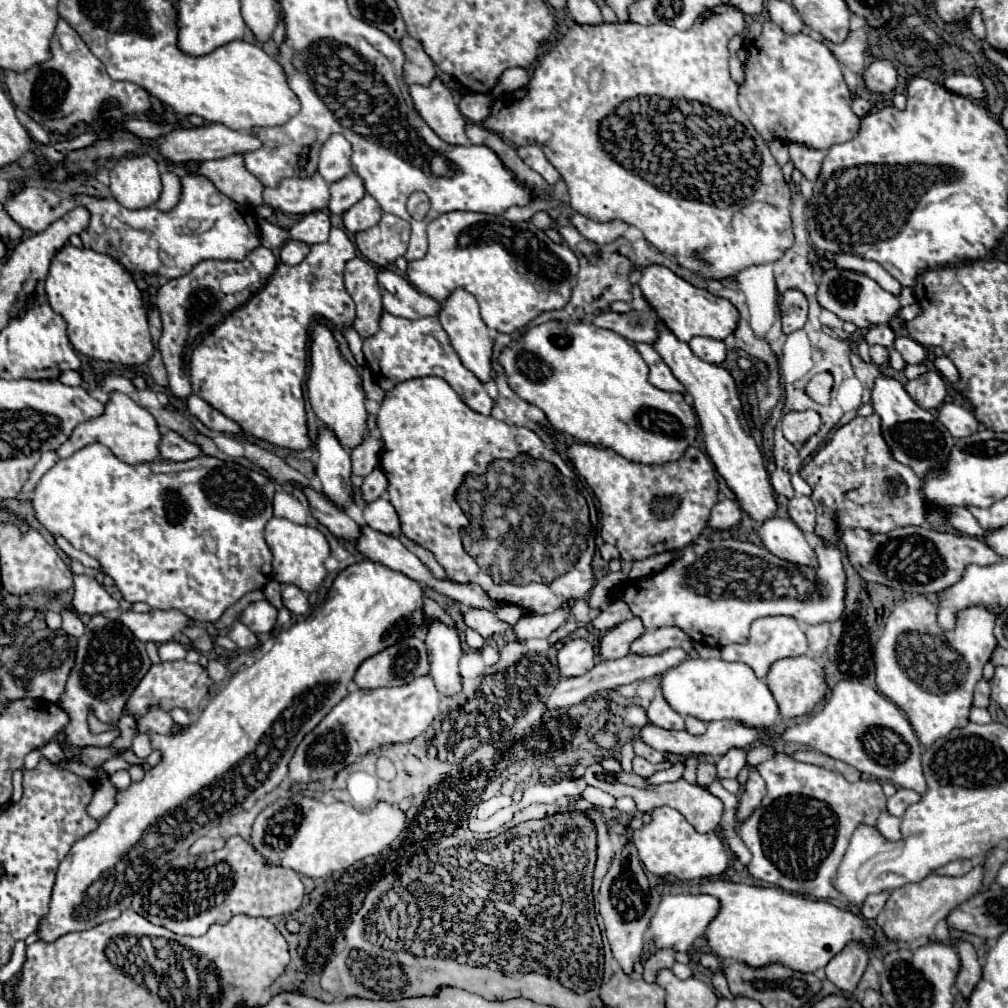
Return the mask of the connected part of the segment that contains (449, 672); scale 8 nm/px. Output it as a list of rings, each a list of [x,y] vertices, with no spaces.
[[[435,619],[427,629],[425,645],[429,651],[429,663],[431,663],[429,675],[433,677],[437,691],[445,697],[457,695],[461,691],[459,659],[463,653],[459,631],[449,629]]]

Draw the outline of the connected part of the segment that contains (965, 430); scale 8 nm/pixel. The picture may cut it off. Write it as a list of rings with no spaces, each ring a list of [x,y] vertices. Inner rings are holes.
[[[945,403],[939,409],[939,421],[947,427],[947,431],[955,439],[969,437],[969,435],[977,433],[977,429],[979,429],[979,423],[973,417],[973,413],[961,405],[955,405],[955,403]]]

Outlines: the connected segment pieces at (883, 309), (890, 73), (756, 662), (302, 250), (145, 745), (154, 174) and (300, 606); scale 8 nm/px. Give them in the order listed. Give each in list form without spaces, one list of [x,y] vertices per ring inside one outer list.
[[[849,269],[823,271],[821,283],[817,289],[817,299],[819,299],[821,307],[833,311],[843,321],[855,323],[859,329],[867,329],[869,325],[887,325],[899,313],[899,309],[915,303],[915,295],[913,295],[911,287],[903,287],[903,291],[899,295],[893,295],[893,293],[881,289],[871,277],[857,273],[857,271],[849,271]]]
[[[873,61],[865,71],[865,87],[871,93],[891,93],[897,87],[897,71],[889,61]]]
[[[761,617],[751,623],[751,635],[747,645],[727,645],[721,647],[721,659],[725,661],[741,661],[749,665],[759,679],[765,679],[769,667],[785,657],[799,657],[807,651],[807,639],[803,629],[793,617]]]
[[[291,239],[291,241],[287,241],[287,243],[281,247],[279,257],[281,257],[281,261],[283,261],[285,265],[299,265],[299,263],[307,257],[307,253],[309,253],[309,245],[307,245],[307,243]]]
[[[137,733],[135,739],[133,739],[133,753],[139,757],[139,759],[147,759],[149,753],[151,753],[151,745],[149,745],[149,735],[147,733]]]
[[[127,155],[111,167],[111,193],[127,209],[151,207],[161,195],[157,163],[149,155]]]
[[[285,585],[283,587],[283,605],[293,613],[293,615],[307,615],[309,613],[309,601],[301,589],[295,585]]]

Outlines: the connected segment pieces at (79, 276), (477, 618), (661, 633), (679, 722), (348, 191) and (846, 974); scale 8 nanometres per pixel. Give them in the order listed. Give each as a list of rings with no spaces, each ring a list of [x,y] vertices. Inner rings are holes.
[[[65,245],[51,259],[45,295],[51,309],[65,319],[67,337],[75,351],[121,365],[141,365],[151,359],[155,347],[149,333],[147,307],[131,273],[119,261],[91,249]]]
[[[463,609],[463,621],[469,629],[477,631],[483,639],[489,639],[509,629],[505,621],[501,621],[493,611],[487,609]]]
[[[661,627],[653,631],[645,631],[631,645],[631,653],[637,655],[657,655],[659,651],[667,651],[671,647],[683,647],[685,651],[693,651],[691,637],[679,627]]]
[[[657,689],[657,695],[651,701],[651,705],[647,709],[647,717],[649,717],[649,721],[653,725],[657,725],[661,729],[677,729],[677,731],[685,729],[683,717],[669,707],[669,703],[661,695],[661,689]]]
[[[349,173],[343,179],[331,183],[331,201],[329,201],[329,211],[331,213],[345,213],[349,207],[353,207],[357,201],[365,197],[365,185],[363,179],[357,173]]]
[[[845,945],[827,965],[825,977],[843,991],[853,991],[867,967],[867,951],[861,945]]]

